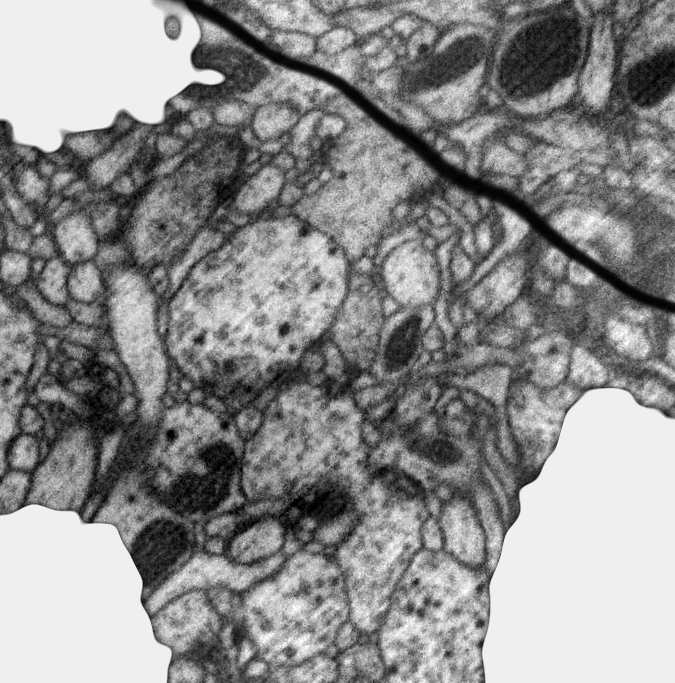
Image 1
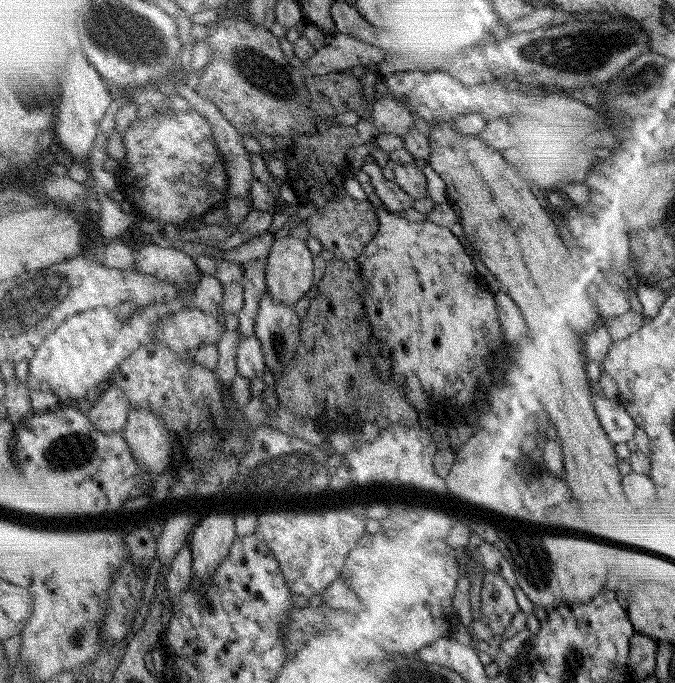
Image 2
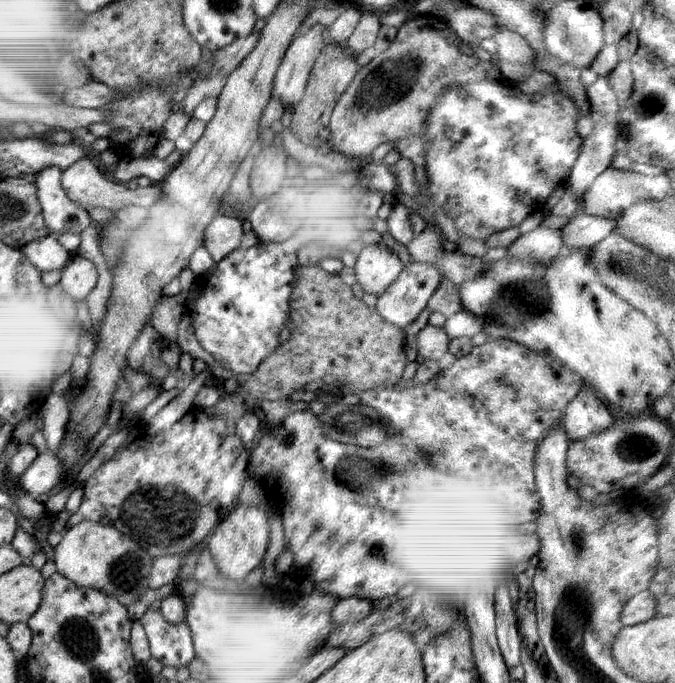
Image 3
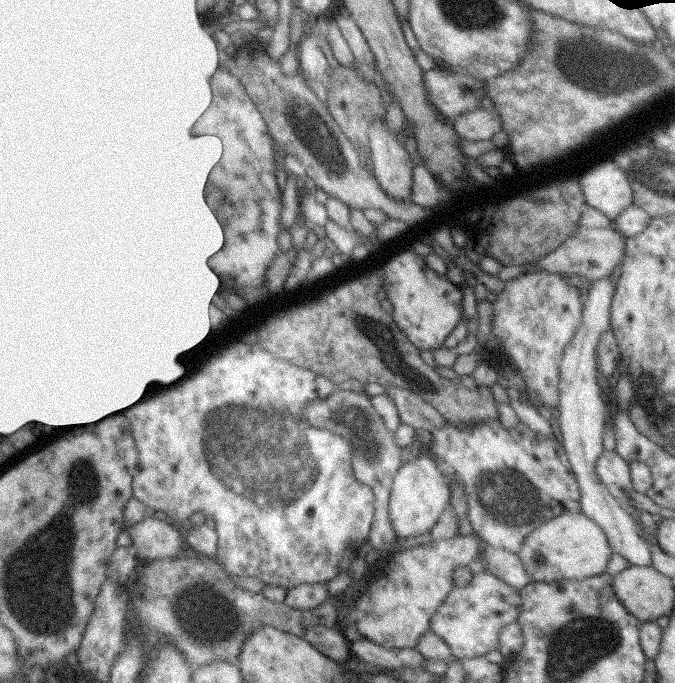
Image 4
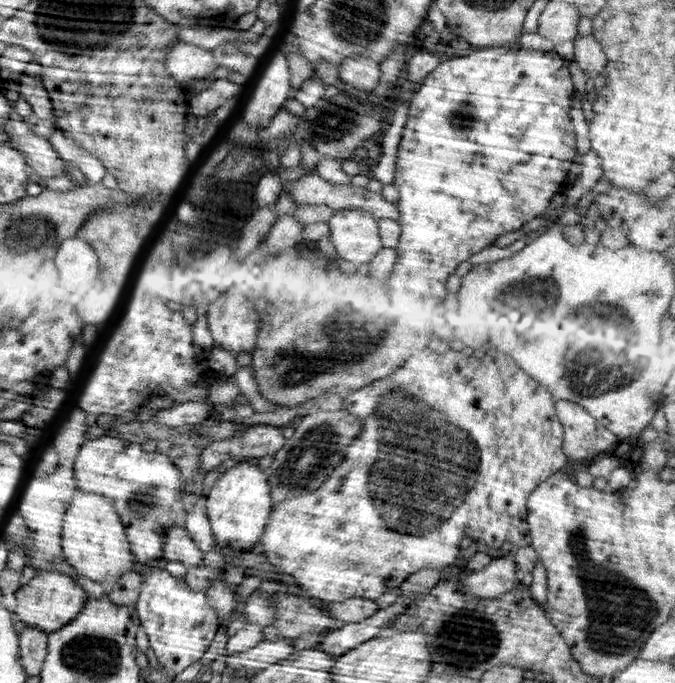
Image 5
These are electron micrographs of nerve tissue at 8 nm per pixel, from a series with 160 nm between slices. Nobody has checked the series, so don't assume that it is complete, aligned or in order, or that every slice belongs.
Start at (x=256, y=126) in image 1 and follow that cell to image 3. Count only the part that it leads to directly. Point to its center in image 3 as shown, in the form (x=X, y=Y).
(x=294, y=71)

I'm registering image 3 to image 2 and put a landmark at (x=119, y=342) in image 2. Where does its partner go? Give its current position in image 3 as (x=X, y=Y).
(x=565, y=328)

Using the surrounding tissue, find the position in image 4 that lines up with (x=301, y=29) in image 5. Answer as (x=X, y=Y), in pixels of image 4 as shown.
(x=352, y=68)

